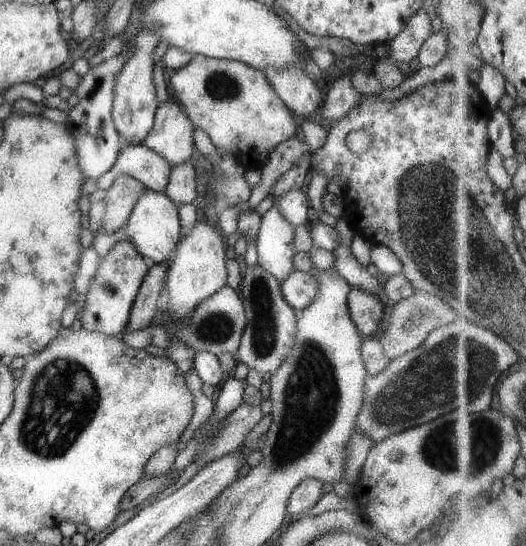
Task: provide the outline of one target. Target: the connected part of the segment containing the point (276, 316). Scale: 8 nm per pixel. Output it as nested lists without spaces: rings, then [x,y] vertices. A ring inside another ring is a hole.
[[[258,264],[244,266],[243,276],[240,276],[240,296],[244,306],[246,325],[244,326],[238,347],[233,353],[235,363],[241,363],[247,370],[253,369],[262,375],[271,374],[282,364],[292,348],[294,328],[296,328],[295,310],[290,308],[278,290],[278,282],[262,270]]]

